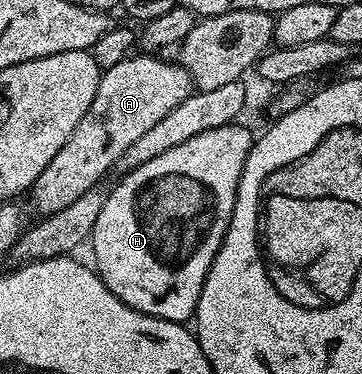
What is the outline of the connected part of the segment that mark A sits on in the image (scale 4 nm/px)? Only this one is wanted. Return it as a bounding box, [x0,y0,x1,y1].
[29,53,193,216]

